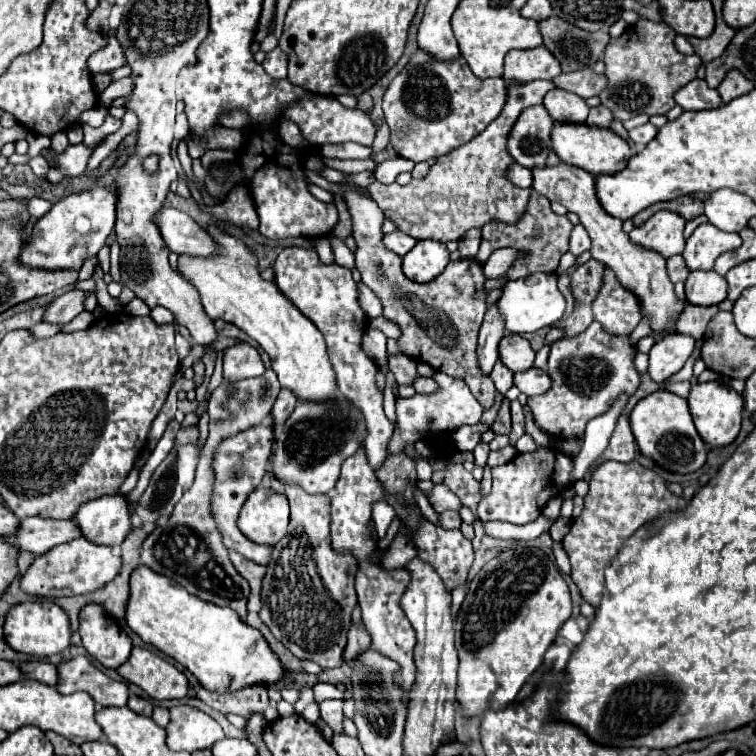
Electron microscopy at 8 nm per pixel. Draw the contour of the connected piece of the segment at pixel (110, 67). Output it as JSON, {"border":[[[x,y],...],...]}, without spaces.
{"border":[[[109,38],[107,48],[105,50],[99,50],[97,54],[93,54],[87,64],[89,64],[89,70],[93,74],[97,74],[97,72],[113,72],[113,70],[125,66],[123,48],[117,42],[117,38]]]}

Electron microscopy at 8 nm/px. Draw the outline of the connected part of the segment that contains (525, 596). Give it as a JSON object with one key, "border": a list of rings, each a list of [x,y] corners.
{"border":[[[517,546],[489,560],[471,580],[467,596],[455,618],[455,646],[459,652],[455,702],[459,704],[463,718],[471,720],[473,716],[483,716],[485,704],[491,710],[501,710],[513,704],[521,686],[543,664],[547,648],[553,644],[559,628],[563,626],[565,620],[569,620],[569,616],[571,616],[569,586],[561,578],[561,572],[557,570],[553,556],[545,554],[539,548]]]}

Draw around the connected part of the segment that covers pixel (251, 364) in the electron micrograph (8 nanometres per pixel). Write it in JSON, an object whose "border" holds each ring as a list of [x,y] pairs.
{"border":[[[237,342],[235,346],[225,348],[223,380],[235,382],[235,380],[243,380],[243,378],[261,376],[263,372],[265,372],[265,366],[261,362],[261,356],[251,344]]]}

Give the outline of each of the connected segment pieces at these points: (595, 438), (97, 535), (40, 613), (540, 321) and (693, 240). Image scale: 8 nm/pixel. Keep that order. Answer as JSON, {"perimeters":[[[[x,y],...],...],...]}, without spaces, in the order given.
{"perimeters":[[[[621,396],[615,406],[599,416],[599,418],[593,418],[589,424],[587,424],[587,430],[585,430],[585,440],[583,440],[583,448],[581,452],[575,456],[573,460],[573,480],[583,480],[583,474],[587,472],[589,464],[607,448],[609,444],[609,438],[613,434],[613,428],[615,428],[615,422],[617,422],[617,416],[621,412],[621,408],[625,406],[627,402],[627,396]]],[[[113,494],[79,506],[73,522],[89,542],[115,546],[131,530],[131,508],[123,496]]],[[[35,600],[35,602],[23,602],[13,606],[5,616],[3,632],[5,632],[5,642],[15,652],[23,652],[31,656],[59,654],[69,646],[69,638],[71,638],[67,612],[49,600]]],[[[529,274],[503,286],[503,294],[497,300],[497,308],[503,316],[507,332],[525,334],[557,322],[557,318],[565,314],[565,296],[557,288],[557,274]]],[[[701,224],[687,240],[683,250],[685,266],[693,270],[713,270],[719,254],[737,250],[741,246],[739,234],[725,234],[713,224]]]]}

